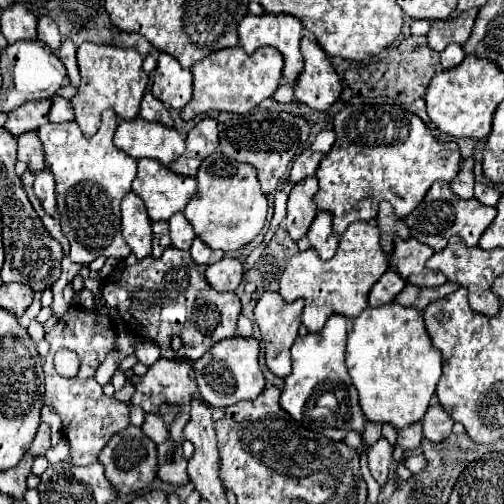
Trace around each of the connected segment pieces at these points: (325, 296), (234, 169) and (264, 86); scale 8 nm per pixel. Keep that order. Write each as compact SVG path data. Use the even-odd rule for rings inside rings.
M354 222L340 236L338 252L330 260L320 260L314 248L296 252L280 276L280 296L286 302L304 298L302 324L308 332L320 332L330 314L356 318L368 306L368 292L374 282L388 270L388 256L380 248L380 232L376 222Z
M222 152L208 156L196 174L198 188L192 194L192 200L186 204L184 216L192 224L198 238L210 248L220 248L224 252L242 248L252 242L256 234L264 228L268 200L260 188L256 168L250 164L226 158Z
M234 46L212 52L212 56L196 62L190 70L194 74L194 96L182 108L182 120L192 120L194 116L210 110L246 114L276 92L284 70L284 60L276 48L258 48L252 56L248 56L240 46Z

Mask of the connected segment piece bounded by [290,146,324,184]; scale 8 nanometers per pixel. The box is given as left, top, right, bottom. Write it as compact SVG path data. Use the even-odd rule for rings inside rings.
M308 146L292 164L292 170L290 170L290 182L300 182L302 178L308 178L308 176L314 176L316 170L318 170L318 164L322 160L322 152L316 152L312 150L312 146Z

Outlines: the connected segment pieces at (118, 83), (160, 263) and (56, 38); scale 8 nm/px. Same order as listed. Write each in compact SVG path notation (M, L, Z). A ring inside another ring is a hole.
M84 42L78 46L78 66L82 84L72 98L72 106L76 112L76 122L80 124L80 130L84 136L92 136L100 128L100 114L106 108L112 108L118 112L120 118L136 118L140 100L144 96L148 76L142 70L142 56L134 48L122 48L122 46L110 46L110 44L94 44Z
M172 246L160 258L146 256L138 260L130 254L102 280L102 304L116 308L136 336L154 338L164 358L180 354L198 360L216 342L234 336L240 316L238 296L210 288L204 272L204 264L196 264L190 252Z
M42 16L38 20L38 40L44 42L48 48L52 48L54 52L60 48L60 32L56 28L56 22L54 20L48 20L48 16Z

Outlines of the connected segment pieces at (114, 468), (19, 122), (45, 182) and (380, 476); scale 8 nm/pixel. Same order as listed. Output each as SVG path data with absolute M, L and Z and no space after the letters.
M128 426L124 432L118 432L116 436L112 436L112 440L100 452L98 462L102 462L102 466L106 470L106 478L112 482L116 492L120 496L124 496L132 490L142 490L152 484L156 470L158 470L156 444L142 432L142 428Z
M36 100L36 104L22 104L20 108L10 112L4 128L14 136L28 130L38 130L38 126L48 122L50 104L52 104L50 100Z
M46 166L44 172L36 172L36 180L34 180L34 194L36 198L42 202L44 210L48 214L54 214L56 210L56 194L54 194L54 176L52 170Z
M380 438L376 444L368 448L368 466L378 484L384 484L388 478L390 464L392 464L392 452L394 448L388 444L386 438Z

